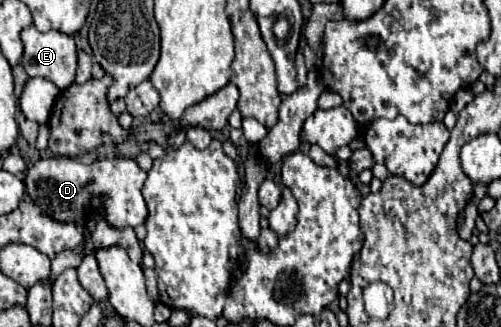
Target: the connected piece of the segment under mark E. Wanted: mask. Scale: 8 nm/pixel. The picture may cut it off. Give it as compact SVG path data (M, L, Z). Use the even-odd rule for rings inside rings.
M34 25L22 31L22 67L30 77L46 77L62 91L72 85L76 75L74 39L60 31L40 33Z

